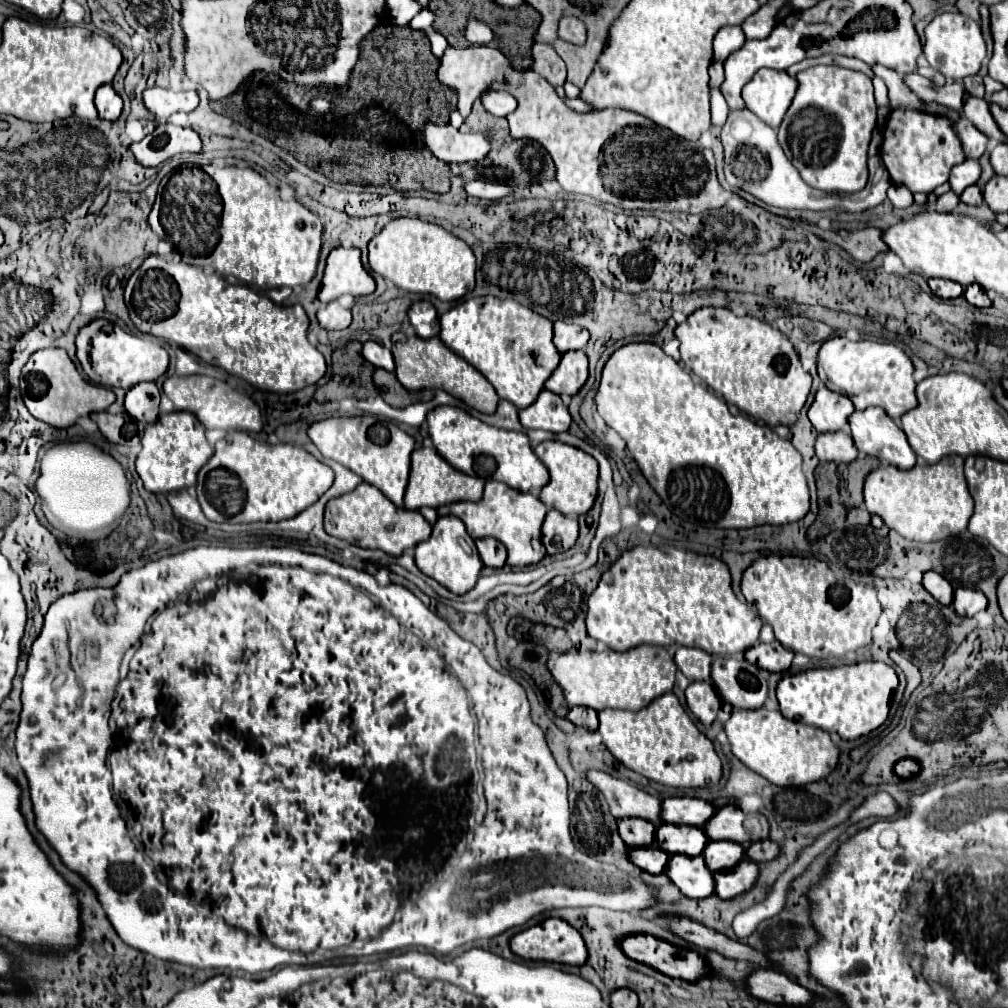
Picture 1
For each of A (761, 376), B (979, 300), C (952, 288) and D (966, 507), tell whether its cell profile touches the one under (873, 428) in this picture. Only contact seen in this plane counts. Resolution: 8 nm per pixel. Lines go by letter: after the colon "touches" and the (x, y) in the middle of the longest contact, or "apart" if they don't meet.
A: apart
B: apart
C: apart
D: touches (899, 467)

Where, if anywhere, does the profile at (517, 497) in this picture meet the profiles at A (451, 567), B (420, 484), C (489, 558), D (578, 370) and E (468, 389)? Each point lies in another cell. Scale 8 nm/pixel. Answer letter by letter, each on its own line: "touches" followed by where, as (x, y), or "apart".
A: touches (461, 521)
B: touches (465, 500)
C: touches (499, 541)
D: apart
E: apart

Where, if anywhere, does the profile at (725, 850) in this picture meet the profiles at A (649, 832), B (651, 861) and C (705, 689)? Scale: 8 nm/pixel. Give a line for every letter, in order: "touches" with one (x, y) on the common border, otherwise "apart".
A: apart
B: apart
C: apart

